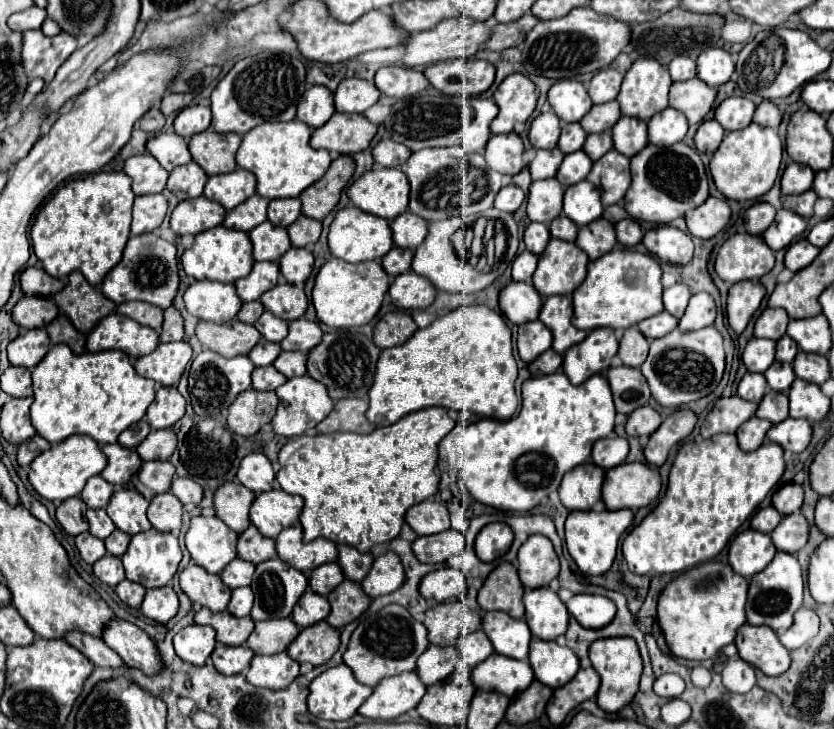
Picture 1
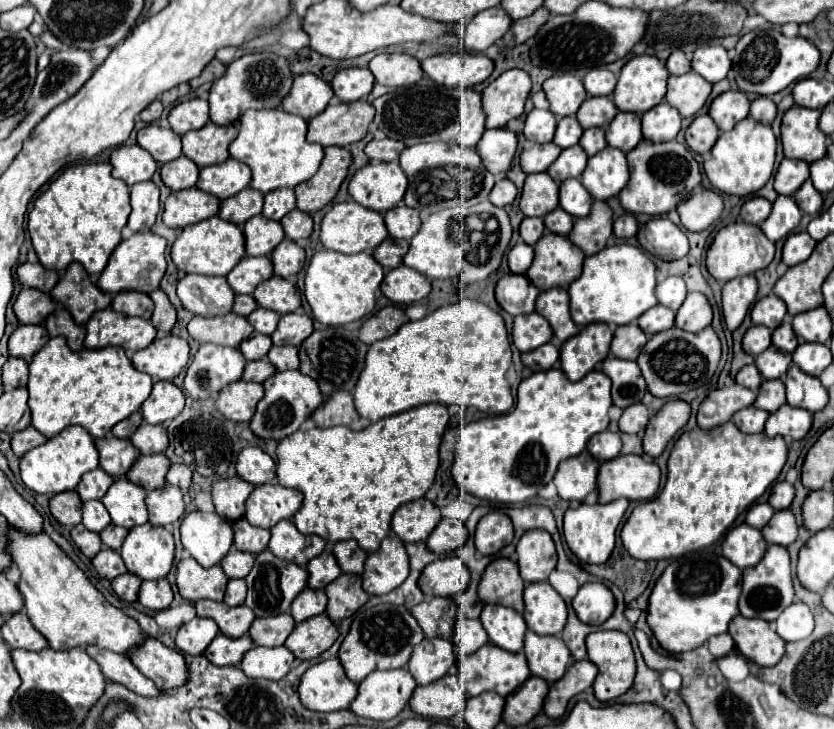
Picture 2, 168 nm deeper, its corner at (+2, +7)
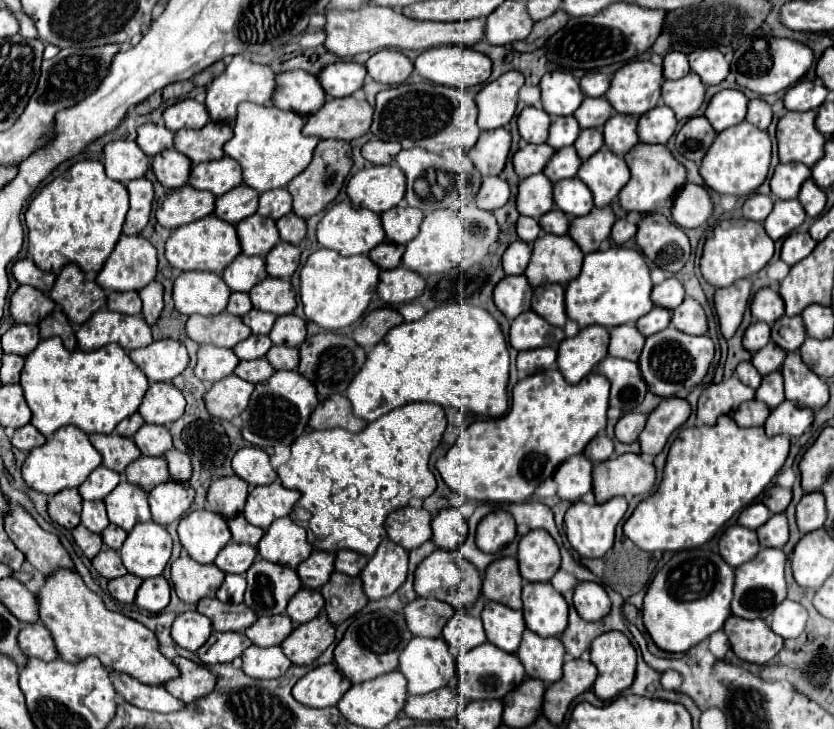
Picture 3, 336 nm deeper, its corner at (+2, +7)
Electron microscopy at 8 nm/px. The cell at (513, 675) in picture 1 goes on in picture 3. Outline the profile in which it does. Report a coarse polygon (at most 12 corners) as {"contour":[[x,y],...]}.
{"contour":[[492,643],[456,659],[456,691],[502,699],[524,681],[514,653]]}

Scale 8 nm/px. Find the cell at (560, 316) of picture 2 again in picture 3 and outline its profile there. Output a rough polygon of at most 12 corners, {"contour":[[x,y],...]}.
{"contour":[[564,287],[534,289],[532,311],[564,327]]}

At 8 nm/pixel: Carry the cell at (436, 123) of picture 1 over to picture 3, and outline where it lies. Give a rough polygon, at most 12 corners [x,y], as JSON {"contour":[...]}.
{"contour":[[428,81],[376,95],[370,131],[402,149],[470,151],[474,99]]}

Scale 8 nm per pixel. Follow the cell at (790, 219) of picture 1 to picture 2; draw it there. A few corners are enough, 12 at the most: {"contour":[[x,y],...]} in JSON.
{"contour":[[778,195],[760,229],[770,241],[796,229],[802,211],[788,195]]}

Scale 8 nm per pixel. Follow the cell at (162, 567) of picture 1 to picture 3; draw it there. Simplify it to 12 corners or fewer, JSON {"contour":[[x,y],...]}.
{"contour":[[136,523],[120,549],[124,567],[142,579],[162,575],[170,533]]}

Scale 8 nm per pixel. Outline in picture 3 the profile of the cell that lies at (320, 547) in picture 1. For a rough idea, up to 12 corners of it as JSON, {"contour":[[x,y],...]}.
{"contour":[[276,519],[260,557],[296,569],[310,553],[304,529]]}

